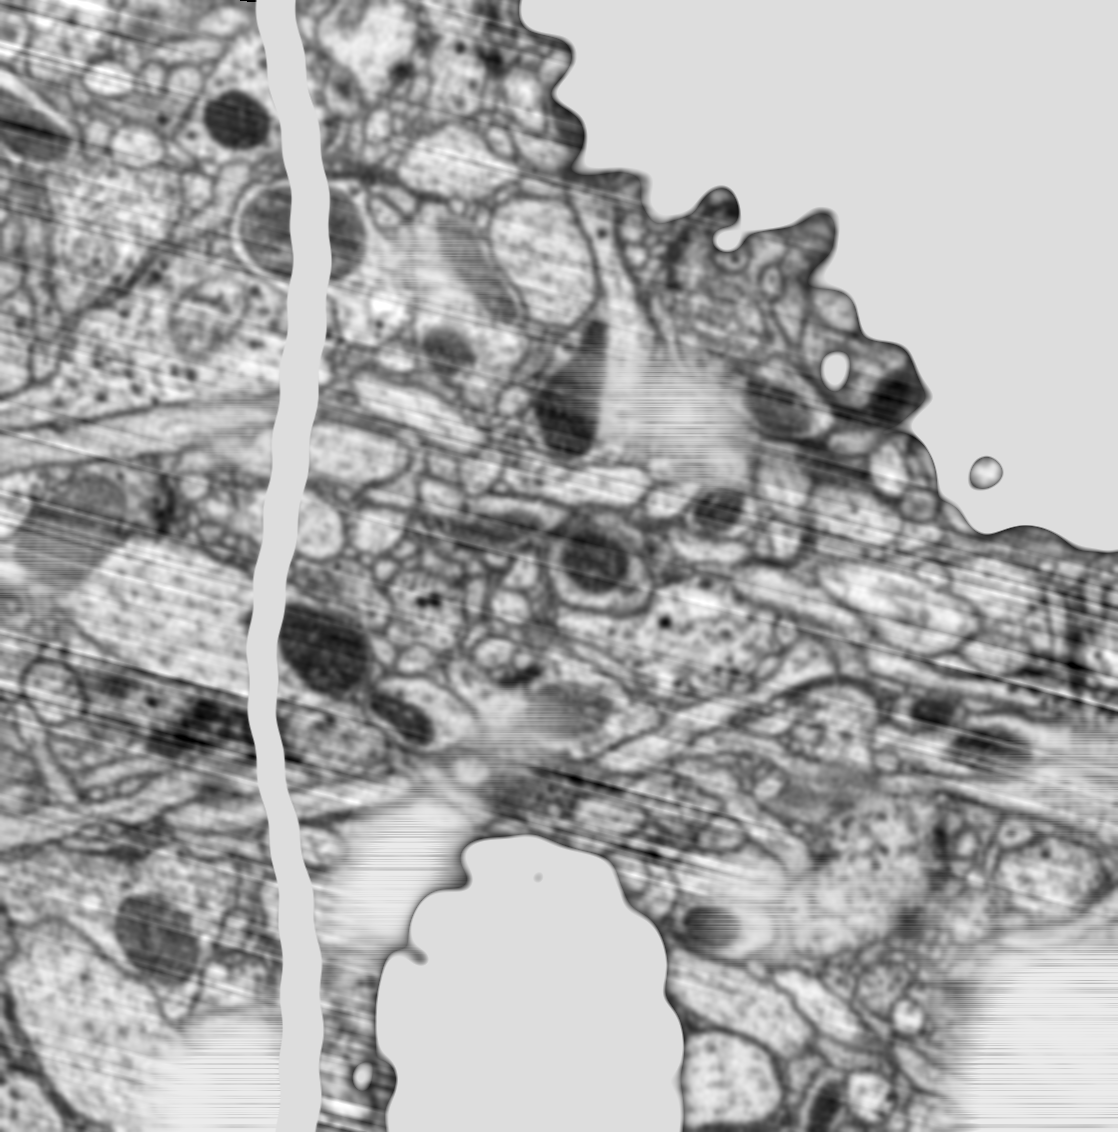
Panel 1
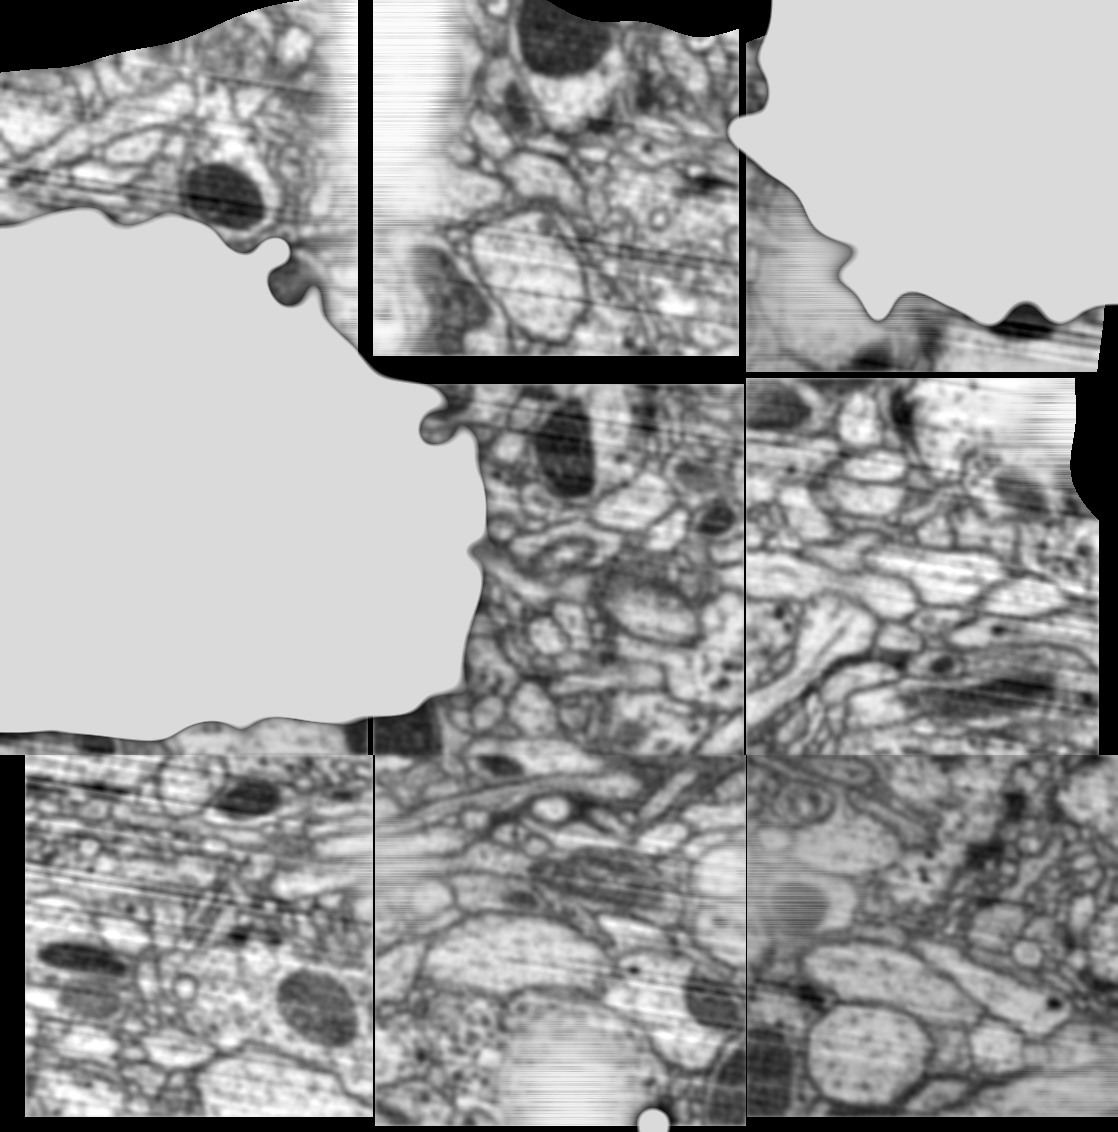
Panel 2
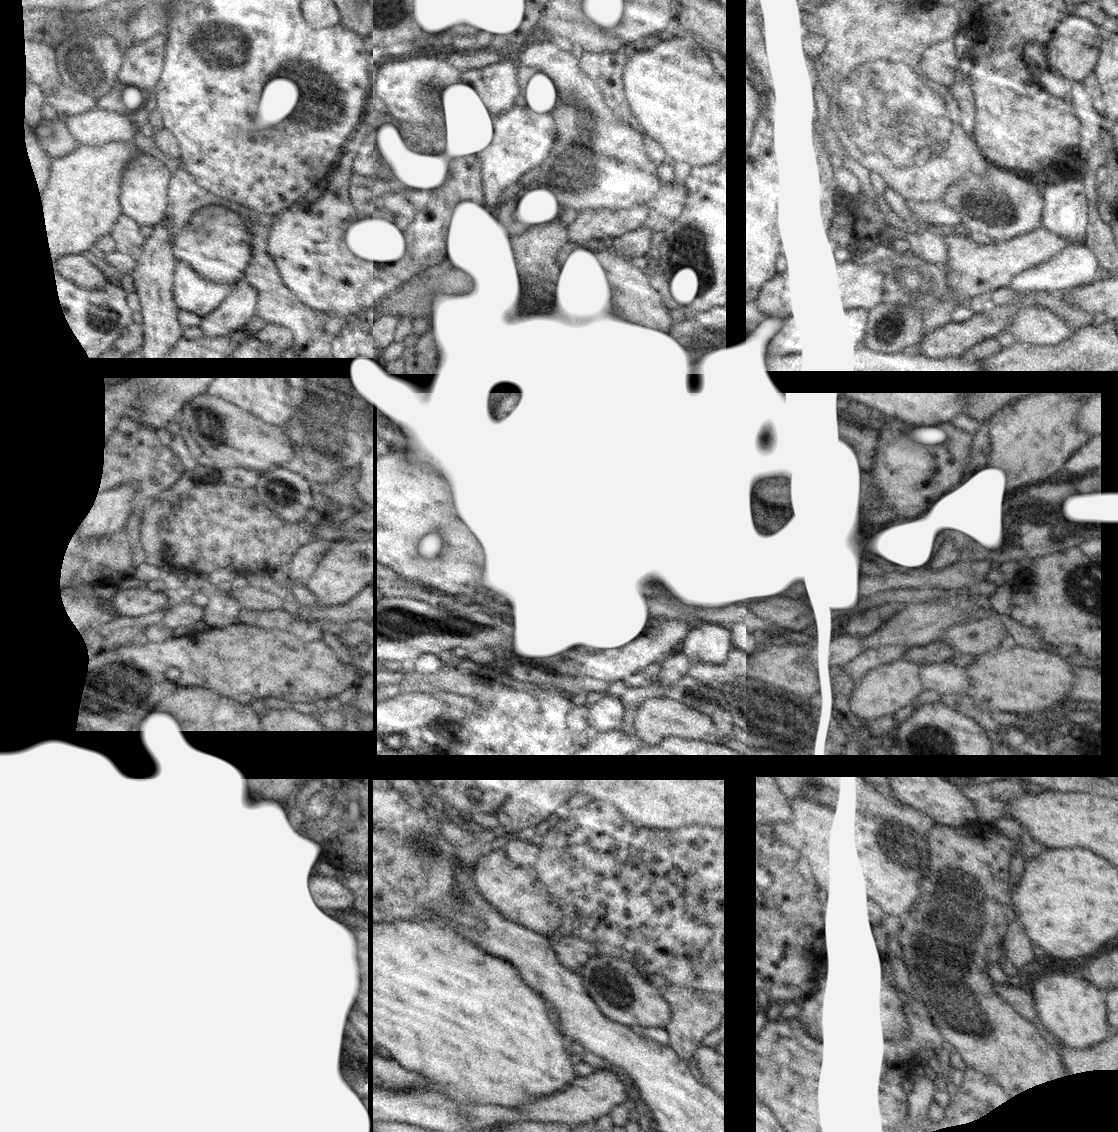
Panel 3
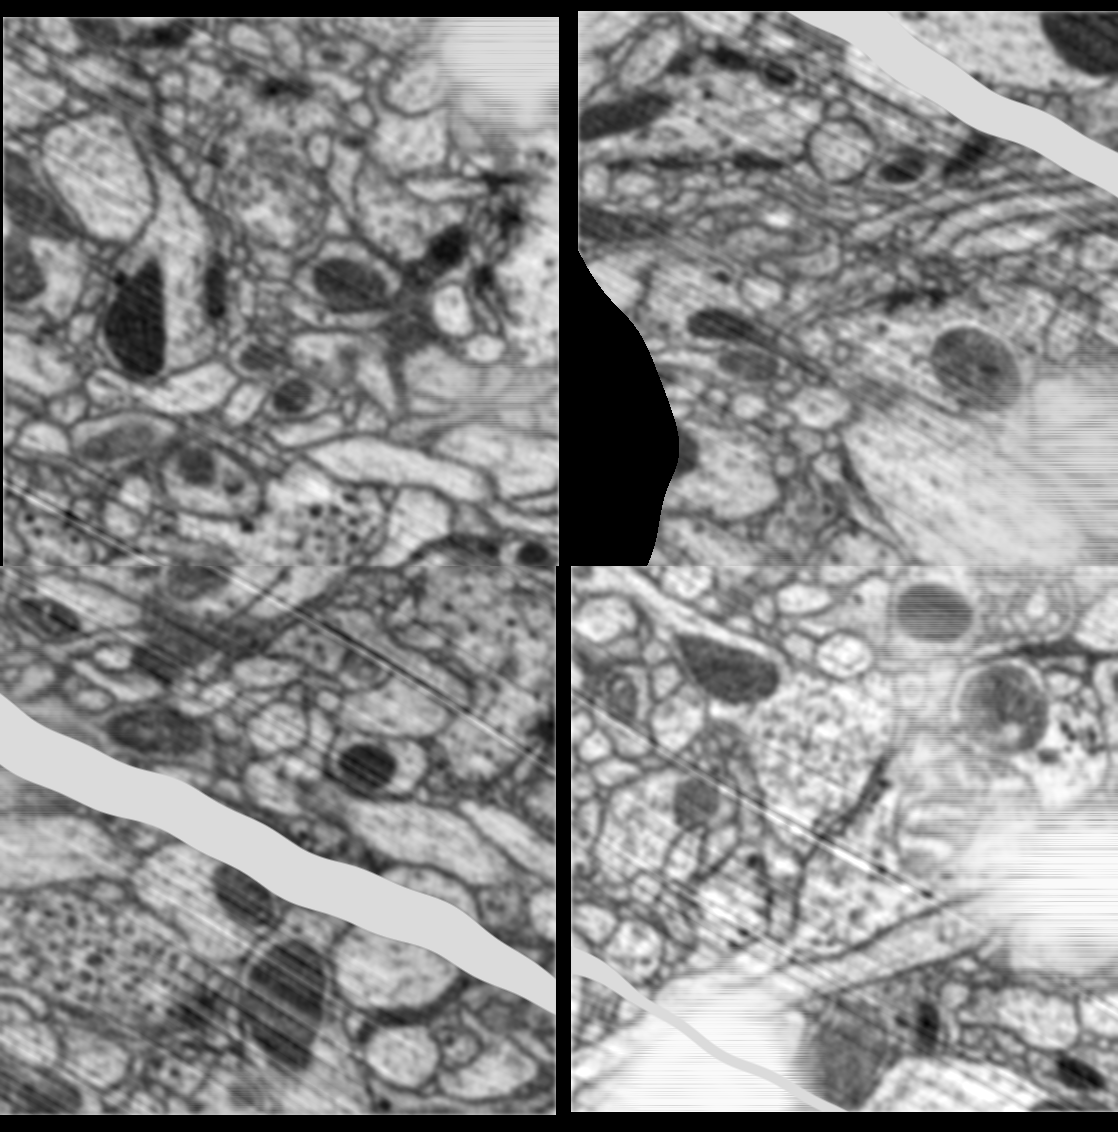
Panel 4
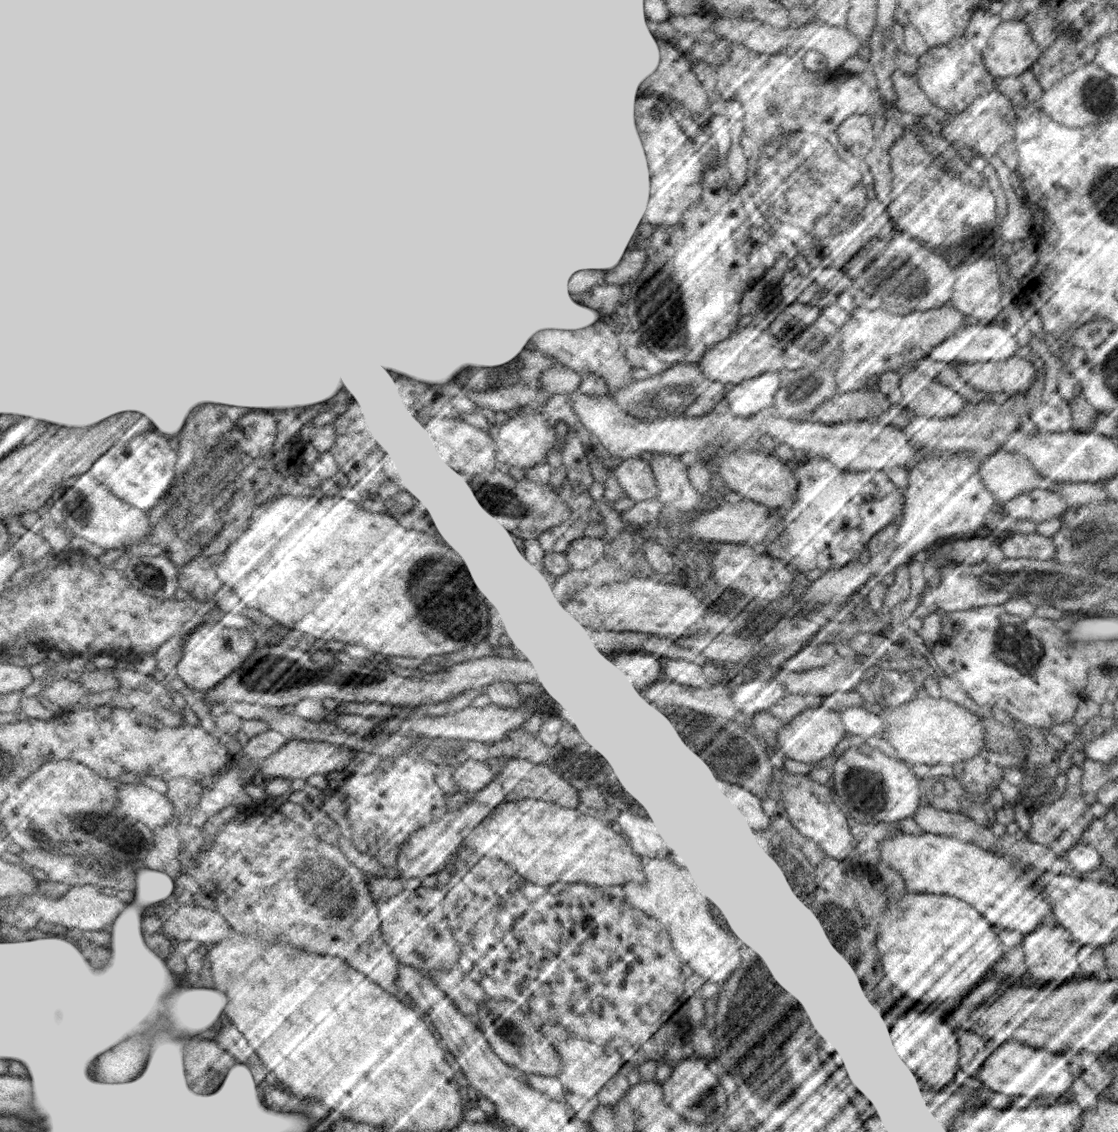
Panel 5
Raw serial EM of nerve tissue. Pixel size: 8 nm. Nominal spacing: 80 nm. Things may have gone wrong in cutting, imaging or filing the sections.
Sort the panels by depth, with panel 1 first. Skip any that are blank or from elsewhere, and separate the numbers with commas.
1, 4, 2, 5, 3

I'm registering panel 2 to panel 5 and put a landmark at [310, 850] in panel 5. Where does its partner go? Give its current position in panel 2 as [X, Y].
[300, 972]

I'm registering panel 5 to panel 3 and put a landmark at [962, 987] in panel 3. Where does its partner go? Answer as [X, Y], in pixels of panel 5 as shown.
[778, 1060]

